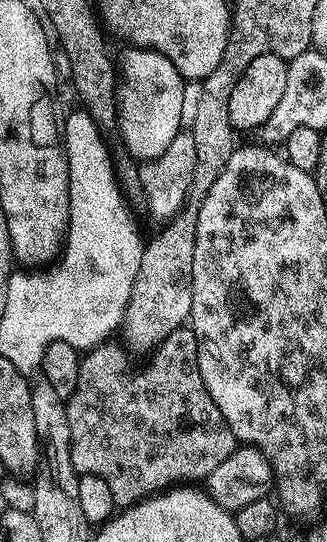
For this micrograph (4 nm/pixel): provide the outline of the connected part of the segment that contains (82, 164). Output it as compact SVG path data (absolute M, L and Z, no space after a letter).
M75 109L66 119L64 116L61 130L69 167L69 227L60 259L52 269L42 270L41 273L44 277L57 277L57 289L53 289L53 297L61 297L61 309L65 309L62 341L80 350L82 347L104 344L110 338L108 336L122 326L131 287L134 286L135 275L141 265L145 241L137 231L137 223L129 213L130 206L118 187L113 159L94 120L85 110Z

